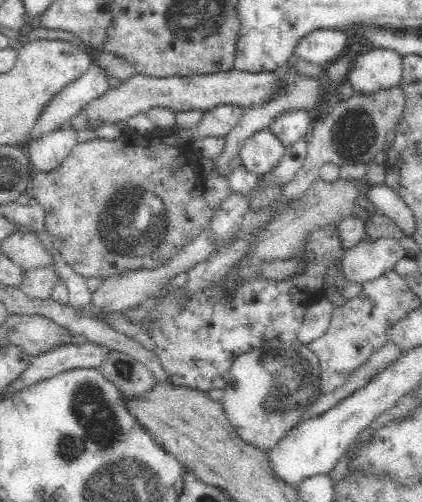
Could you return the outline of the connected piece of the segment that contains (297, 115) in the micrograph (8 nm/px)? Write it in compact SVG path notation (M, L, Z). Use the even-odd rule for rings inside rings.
M306 108L283 112L272 122L269 122L268 130L286 147L311 132L314 121L312 115Z

